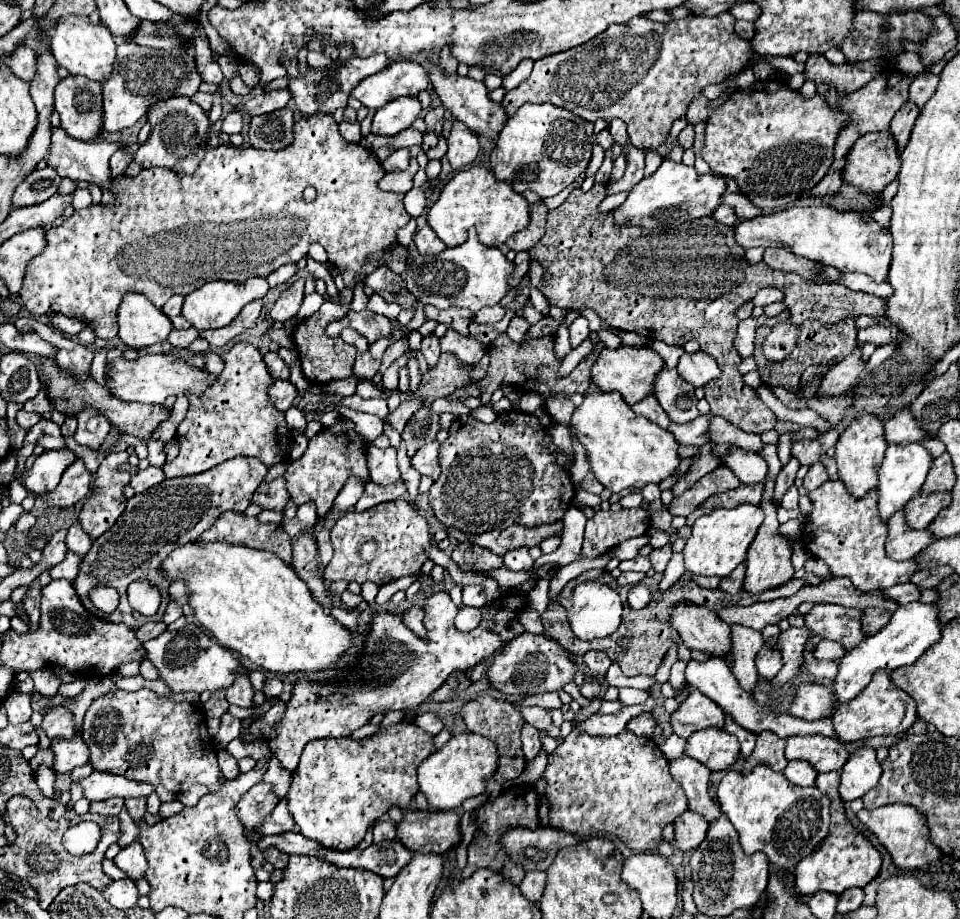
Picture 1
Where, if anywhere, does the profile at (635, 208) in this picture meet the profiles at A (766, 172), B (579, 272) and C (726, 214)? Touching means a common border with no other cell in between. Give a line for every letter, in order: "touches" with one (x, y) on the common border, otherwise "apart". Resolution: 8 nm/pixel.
A: touches (718, 174)
B: touches (655, 227)
C: touches (716, 209)

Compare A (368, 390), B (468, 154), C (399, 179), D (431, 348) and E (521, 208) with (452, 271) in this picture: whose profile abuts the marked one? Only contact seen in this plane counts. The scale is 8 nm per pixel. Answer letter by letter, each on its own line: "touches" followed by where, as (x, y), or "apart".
A: apart
B: apart
C: apart
D: apart
E: touches (477, 237)

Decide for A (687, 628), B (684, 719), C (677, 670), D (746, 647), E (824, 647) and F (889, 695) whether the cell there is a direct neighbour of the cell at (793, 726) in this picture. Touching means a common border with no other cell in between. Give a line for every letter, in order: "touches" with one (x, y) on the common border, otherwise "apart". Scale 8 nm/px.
A: touches (716, 657)
B: touches (709, 699)
C: touches (685, 674)
D: touches (739, 682)
E: apart
F: touches (833, 727)

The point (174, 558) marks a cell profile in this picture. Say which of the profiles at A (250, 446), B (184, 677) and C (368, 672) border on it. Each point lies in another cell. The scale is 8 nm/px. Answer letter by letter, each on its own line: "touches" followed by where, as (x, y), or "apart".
A: apart
B: touches (216, 639)
C: touches (336, 661)

